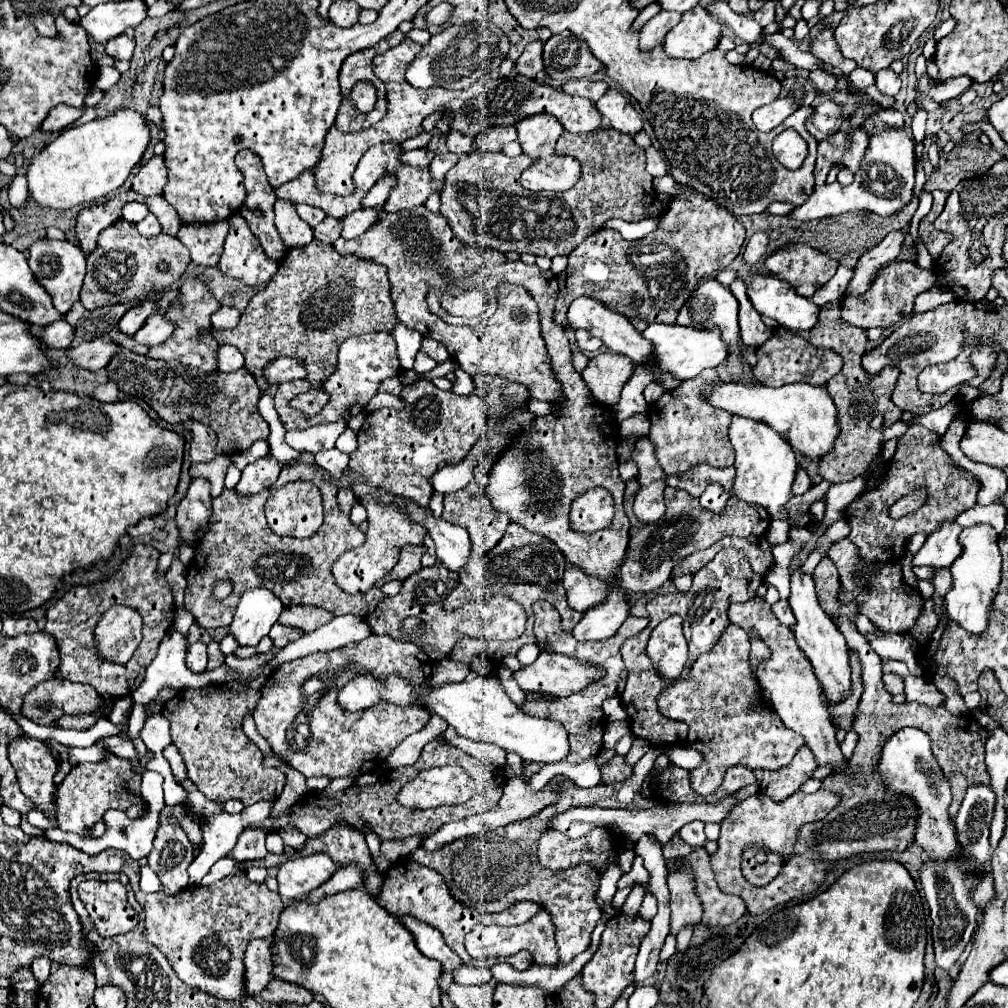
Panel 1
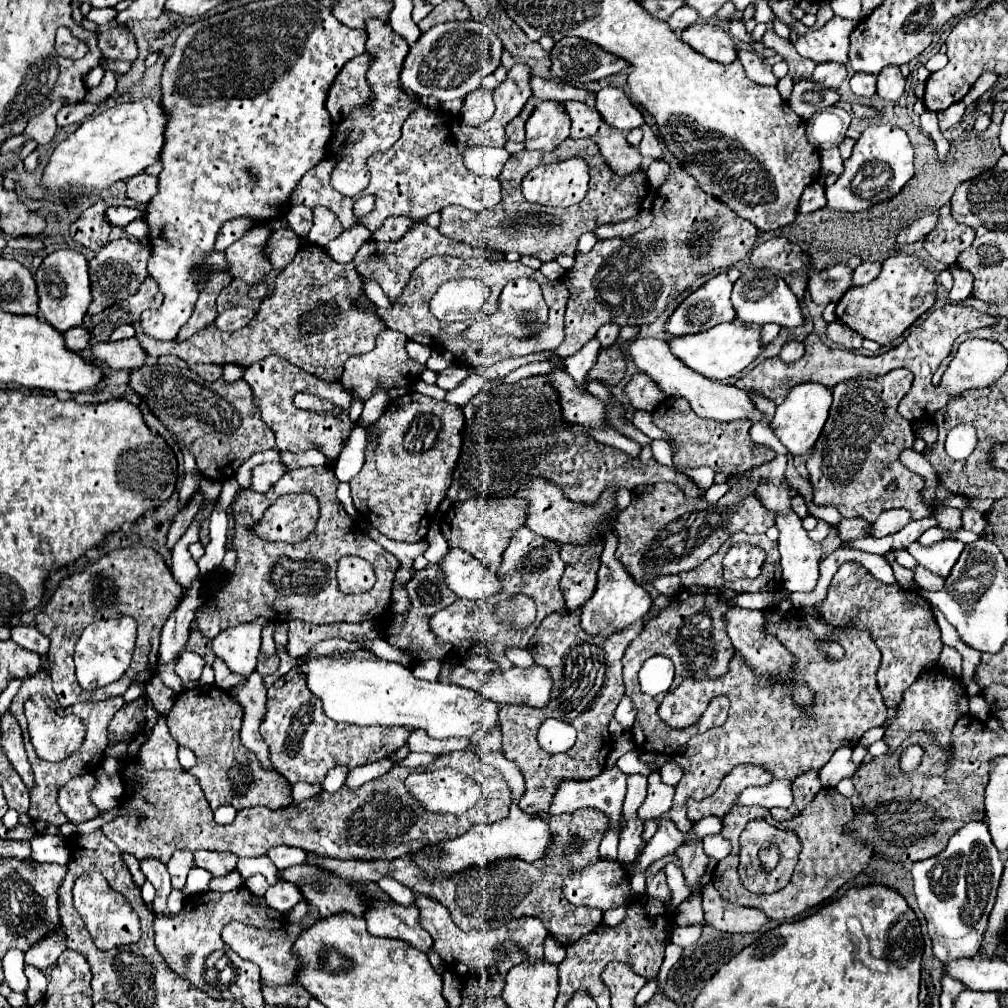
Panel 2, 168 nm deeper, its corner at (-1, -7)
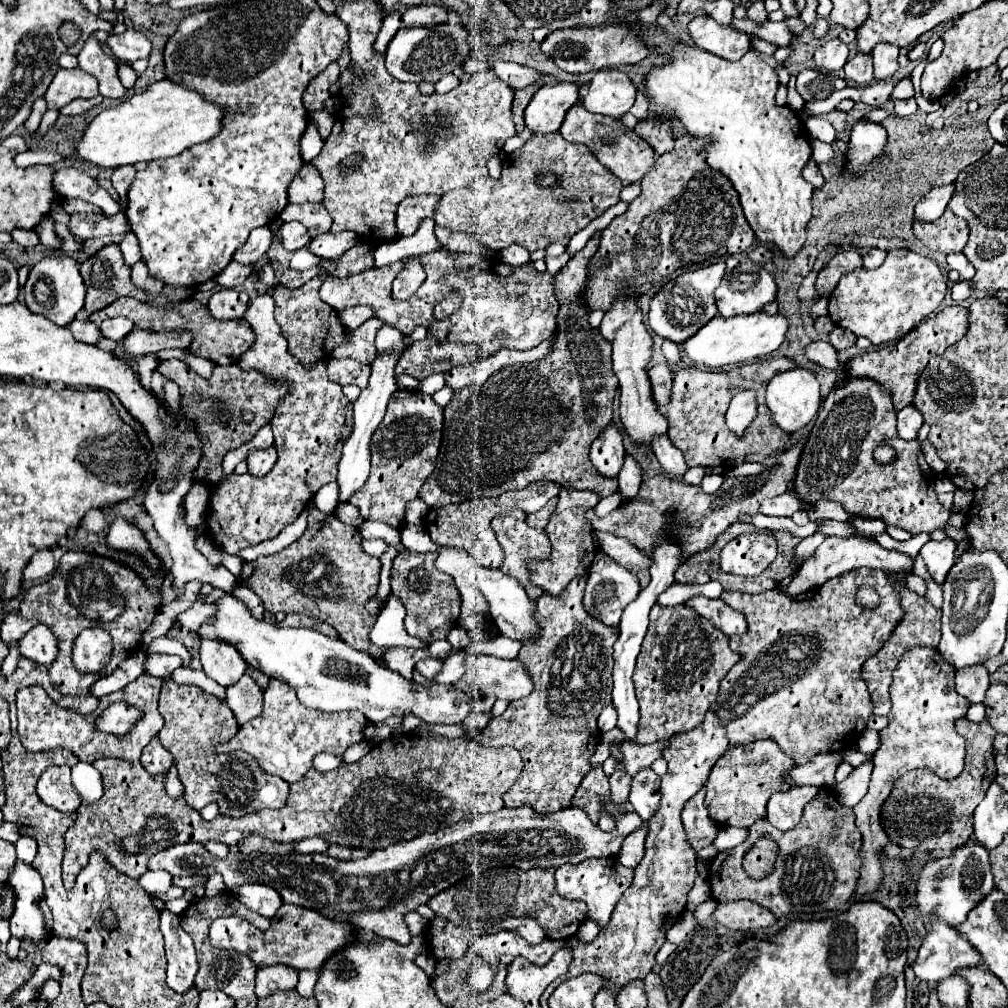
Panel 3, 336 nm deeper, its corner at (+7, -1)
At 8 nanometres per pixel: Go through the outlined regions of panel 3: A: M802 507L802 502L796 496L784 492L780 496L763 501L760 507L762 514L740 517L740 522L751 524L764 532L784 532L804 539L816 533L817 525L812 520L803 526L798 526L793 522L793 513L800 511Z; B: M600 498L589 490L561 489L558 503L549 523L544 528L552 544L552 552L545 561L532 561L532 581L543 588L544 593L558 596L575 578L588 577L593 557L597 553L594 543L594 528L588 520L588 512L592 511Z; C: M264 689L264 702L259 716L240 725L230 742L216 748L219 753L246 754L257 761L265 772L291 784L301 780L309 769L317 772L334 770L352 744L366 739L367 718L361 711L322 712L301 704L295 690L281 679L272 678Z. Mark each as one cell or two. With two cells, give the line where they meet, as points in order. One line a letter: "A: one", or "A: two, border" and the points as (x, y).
A: two, border (762, 513), (777, 515), (791, 517)
B: one
C: two, border (341, 757), (329, 752), (317, 753), (311, 761), (312, 768)

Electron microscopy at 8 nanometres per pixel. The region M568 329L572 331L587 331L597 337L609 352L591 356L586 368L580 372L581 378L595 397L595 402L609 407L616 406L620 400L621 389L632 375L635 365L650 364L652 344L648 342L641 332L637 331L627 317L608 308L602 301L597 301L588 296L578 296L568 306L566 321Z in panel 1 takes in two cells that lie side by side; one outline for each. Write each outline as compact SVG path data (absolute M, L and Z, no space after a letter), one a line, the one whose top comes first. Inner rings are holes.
M578 296L568 306L565 324L572 331L587 331L593 337L597 337L603 345L606 345L609 352L624 355L632 360L635 365L650 364L651 362L651 342L648 342L641 332L635 329L627 317L608 308L602 301L597 301L588 296Z
M606 352L591 356L581 378L595 397L595 402L609 407L620 400L621 389L632 375L633 361L624 355Z

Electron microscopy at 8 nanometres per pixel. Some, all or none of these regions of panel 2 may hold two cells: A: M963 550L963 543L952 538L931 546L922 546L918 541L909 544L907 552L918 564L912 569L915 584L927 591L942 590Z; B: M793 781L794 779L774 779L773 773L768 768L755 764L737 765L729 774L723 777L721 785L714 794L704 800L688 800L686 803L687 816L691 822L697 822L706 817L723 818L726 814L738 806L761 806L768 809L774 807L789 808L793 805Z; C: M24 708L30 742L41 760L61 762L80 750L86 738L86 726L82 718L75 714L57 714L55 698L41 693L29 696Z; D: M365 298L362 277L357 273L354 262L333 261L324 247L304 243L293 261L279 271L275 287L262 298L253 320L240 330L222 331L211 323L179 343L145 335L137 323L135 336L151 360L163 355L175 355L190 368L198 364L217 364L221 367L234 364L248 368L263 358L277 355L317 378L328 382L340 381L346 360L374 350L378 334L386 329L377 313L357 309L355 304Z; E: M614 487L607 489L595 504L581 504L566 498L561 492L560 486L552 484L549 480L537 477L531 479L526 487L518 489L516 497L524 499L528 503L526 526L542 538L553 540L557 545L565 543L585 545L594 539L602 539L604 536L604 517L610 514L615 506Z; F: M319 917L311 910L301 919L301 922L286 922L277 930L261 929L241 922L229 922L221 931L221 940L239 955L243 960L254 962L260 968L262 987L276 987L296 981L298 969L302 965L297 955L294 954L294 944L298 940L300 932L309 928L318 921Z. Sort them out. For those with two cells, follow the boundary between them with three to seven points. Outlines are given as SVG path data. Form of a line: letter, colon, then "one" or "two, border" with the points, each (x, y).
A: two, border (918, 565), (929, 569), (944, 579)
B: two, border (773, 779), (762, 785), (747, 787), (737, 797), (738, 804)
C: one
D: one
E: one
F: one

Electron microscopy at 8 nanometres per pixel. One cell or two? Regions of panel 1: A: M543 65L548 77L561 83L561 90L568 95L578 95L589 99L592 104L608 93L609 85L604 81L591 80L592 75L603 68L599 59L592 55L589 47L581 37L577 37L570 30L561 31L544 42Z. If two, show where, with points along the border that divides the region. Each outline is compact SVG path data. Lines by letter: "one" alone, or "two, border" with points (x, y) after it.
A: two, border (590, 78), (569, 79), (561, 83)

